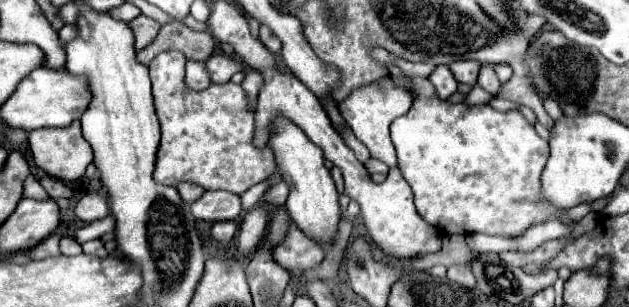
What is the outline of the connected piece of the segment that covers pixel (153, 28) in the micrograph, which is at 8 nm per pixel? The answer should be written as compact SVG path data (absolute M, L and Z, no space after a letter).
M137 16L133 22L129 22L129 26L133 28L133 34L135 34L135 48L137 50L143 50L147 44L153 42L153 38L157 36L161 24L157 20L151 20L147 16Z

